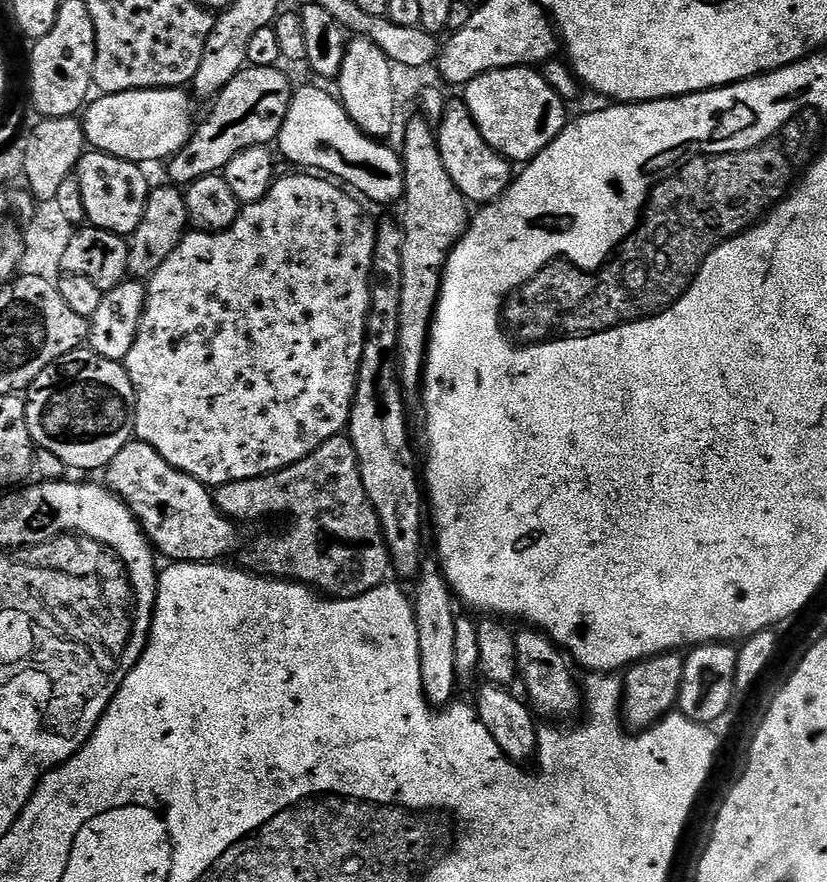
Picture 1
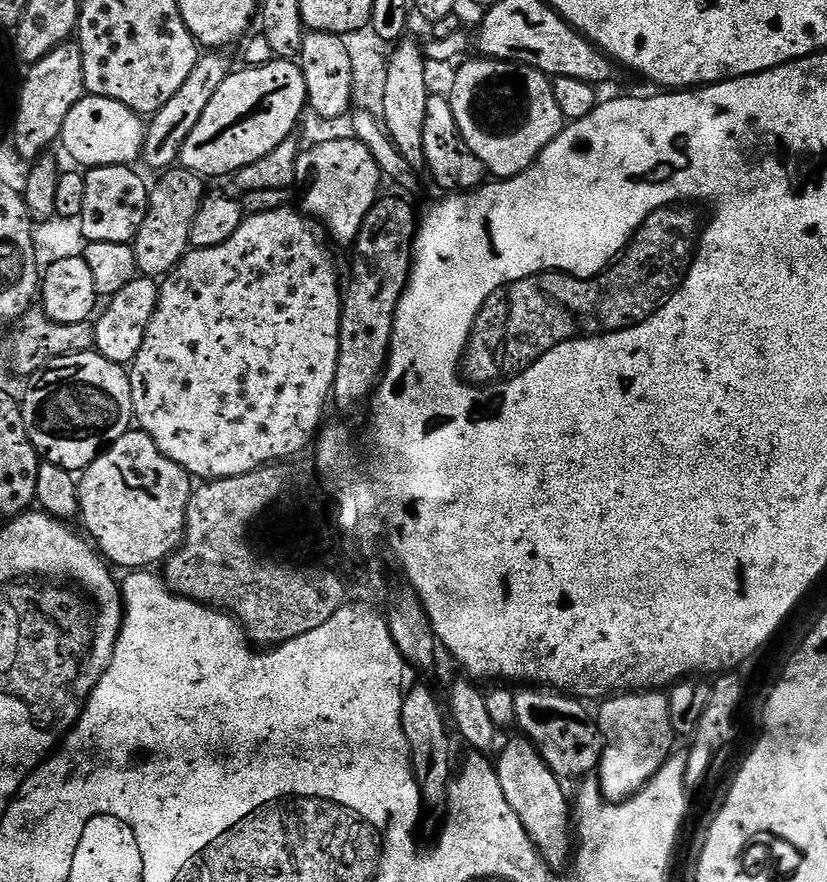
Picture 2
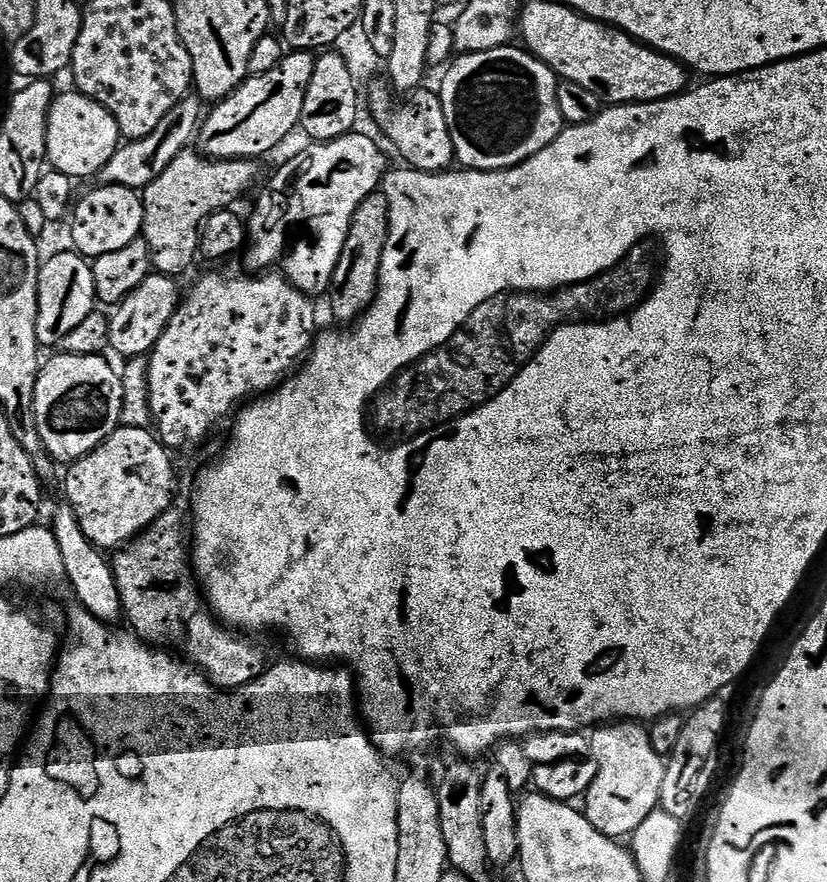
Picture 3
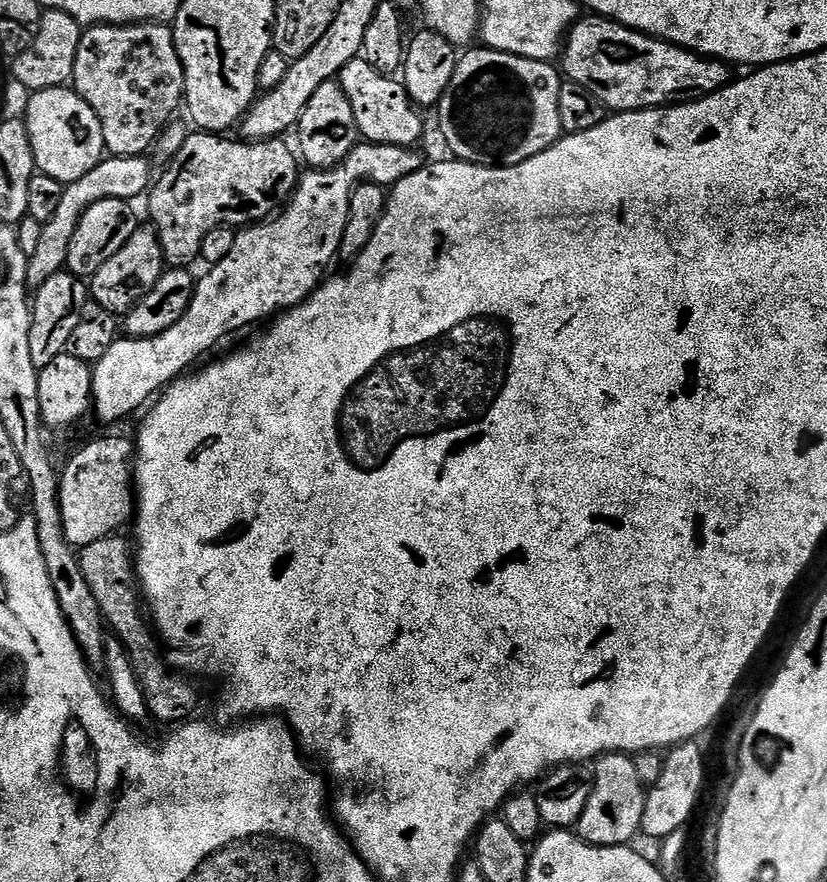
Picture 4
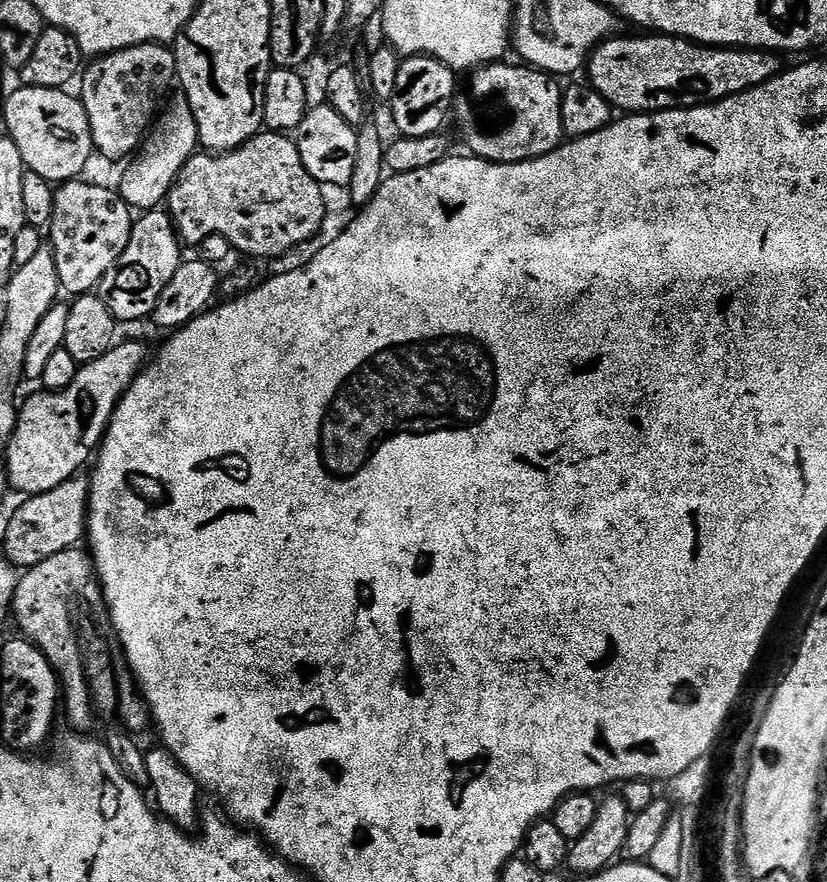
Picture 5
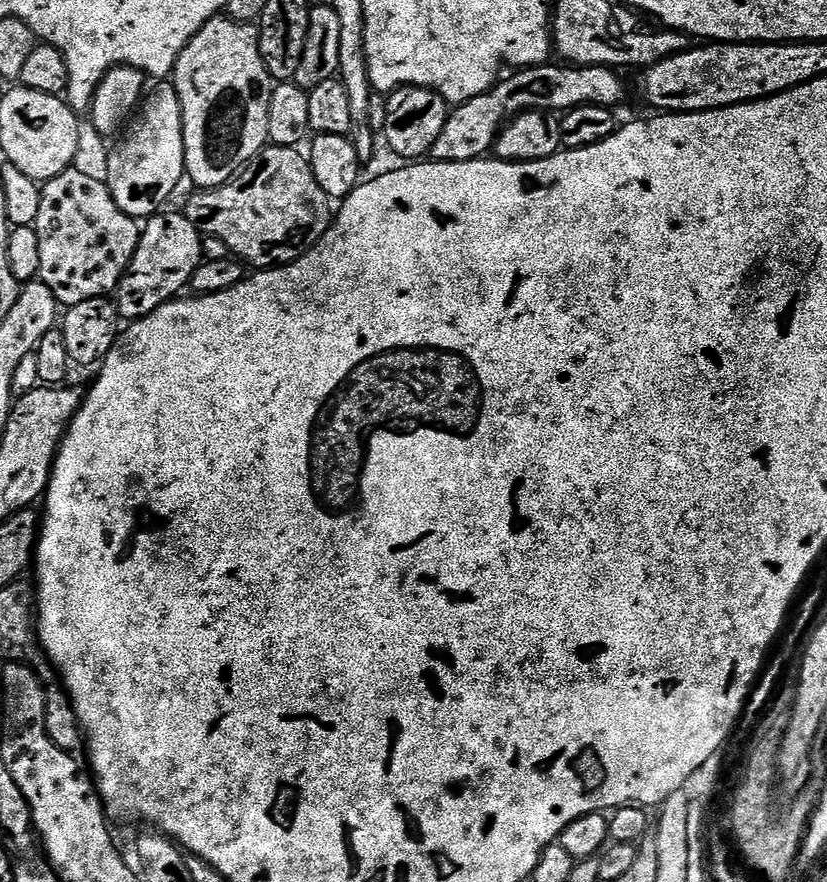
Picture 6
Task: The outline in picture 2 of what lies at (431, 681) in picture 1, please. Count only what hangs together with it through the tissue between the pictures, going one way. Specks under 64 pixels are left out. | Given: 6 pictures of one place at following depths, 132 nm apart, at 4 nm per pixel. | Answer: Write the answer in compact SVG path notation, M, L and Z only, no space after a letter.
M416 684L407 689L402 704L402 724L412 751L412 766L416 769L416 781L420 784L420 794L425 805L445 803L452 772L452 740L448 737L449 721L446 719L445 705L436 701L436 696L424 684Z

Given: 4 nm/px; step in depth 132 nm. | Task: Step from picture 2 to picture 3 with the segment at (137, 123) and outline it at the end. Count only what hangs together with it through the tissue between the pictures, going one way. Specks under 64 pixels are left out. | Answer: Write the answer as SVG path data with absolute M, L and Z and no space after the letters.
M69 90L53 99L48 111L48 129L46 130L46 146L48 147L47 163L55 171L73 178L79 176L95 177L114 158L116 149L120 147L122 137L118 130L118 122L98 102L89 96Z

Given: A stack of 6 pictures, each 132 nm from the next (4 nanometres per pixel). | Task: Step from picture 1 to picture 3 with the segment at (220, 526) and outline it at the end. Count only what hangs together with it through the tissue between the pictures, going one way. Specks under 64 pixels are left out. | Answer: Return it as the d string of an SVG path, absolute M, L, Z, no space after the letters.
M127 426L118 427L103 440L99 448L94 449L90 454L86 454L81 460L71 461L71 463L67 465L68 473L64 476L65 496L63 497L73 508L74 514L77 516L78 525L81 526L82 533L90 543L94 544L96 548L100 550L107 550L106 548L112 548L111 550L123 549L125 545L135 540L140 533L145 532L166 509L173 507L174 500L172 500L172 495L176 492L176 468L172 465L173 453L165 448L163 443L161 443L151 431L149 432L150 433L144 428L127 428Z

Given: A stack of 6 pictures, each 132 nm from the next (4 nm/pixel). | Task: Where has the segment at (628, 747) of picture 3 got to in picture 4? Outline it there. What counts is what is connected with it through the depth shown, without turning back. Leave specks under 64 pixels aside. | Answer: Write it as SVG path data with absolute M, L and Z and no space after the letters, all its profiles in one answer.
M622 752L601 756L594 764L590 802L586 802L586 810L582 810L578 835L581 840L588 844L597 844L600 848L631 845L632 839L641 835L642 812L645 806L646 785L642 778L638 778L635 759Z

